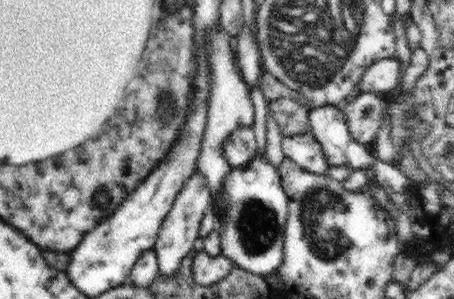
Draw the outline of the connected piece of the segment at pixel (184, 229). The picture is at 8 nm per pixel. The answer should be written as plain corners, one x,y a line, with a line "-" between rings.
196,171
184,182
182,189
175,197
153,247
158,260
158,271
164,278
171,276
180,267
182,259
192,251
194,241
199,237
198,230
204,217
204,210
211,202
212,196
208,182
204,178
204,174

